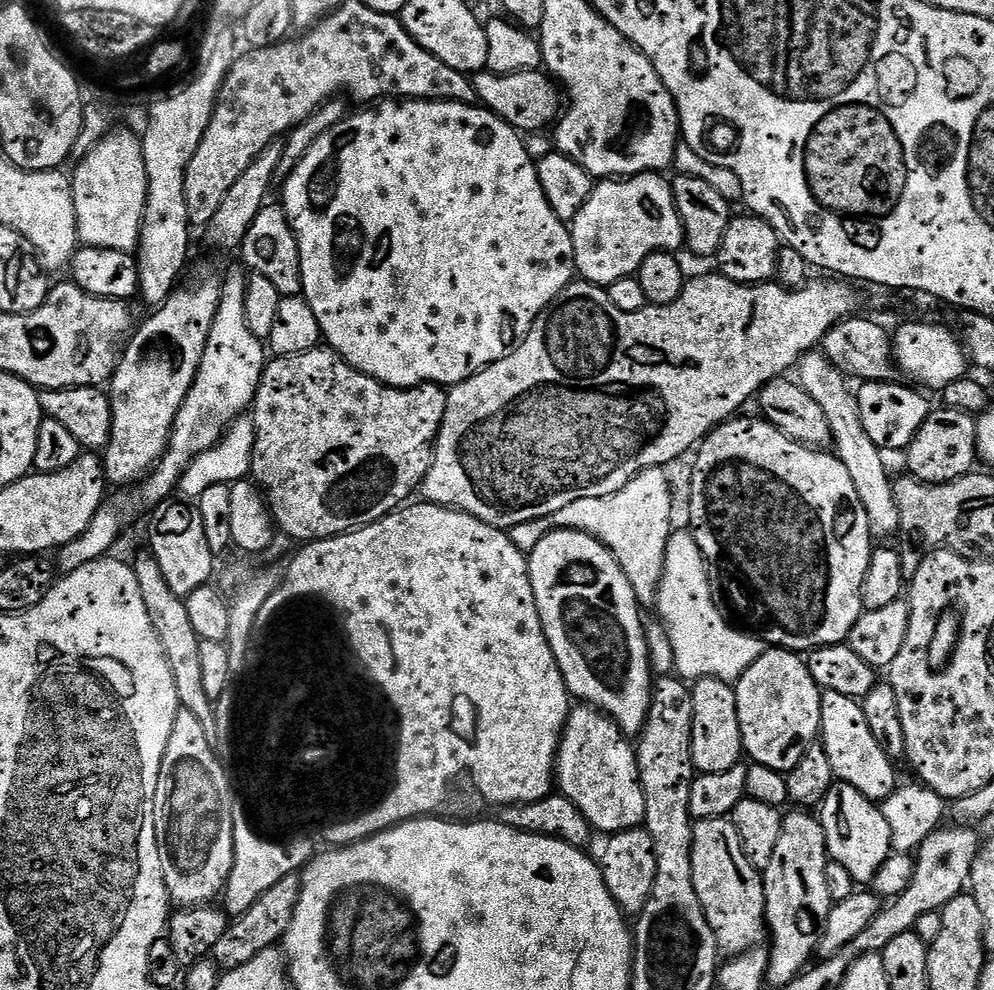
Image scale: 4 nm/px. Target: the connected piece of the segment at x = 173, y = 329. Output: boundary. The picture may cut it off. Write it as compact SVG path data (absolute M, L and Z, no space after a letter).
M200 272L188 285L177 287L165 304L159 305L156 312L144 325L137 327L125 343L120 361L116 364L116 373L110 381L110 399L112 403L112 432L109 434L107 447L102 452L104 479L116 490L139 485L140 481L159 464L168 439L172 436L172 427L178 418L182 402L196 381L198 366L206 350L206 338L210 338L210 326L214 326L214 314L218 314L220 301L219 275L212 272Z

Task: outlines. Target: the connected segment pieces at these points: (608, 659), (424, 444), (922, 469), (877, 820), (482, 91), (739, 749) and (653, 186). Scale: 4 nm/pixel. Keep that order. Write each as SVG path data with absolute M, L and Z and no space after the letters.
M557 528L546 533L528 556L528 577L542 630L562 670L569 693L580 699L577 701L597 708L612 719L625 736L635 737L643 730L652 705L654 673L648 655L648 639L644 637L646 620L640 617L642 606L636 601L634 590L614 554L590 534Z
M317 346L297 356L276 356L269 359L265 363L264 377L256 388L256 398L250 409L252 425L256 431L250 476L260 485L261 492L268 499L268 509L272 512L275 527L291 536L293 541L311 542L341 536L343 532L353 532L356 528L365 528L395 512L409 499L407 496L424 483L424 476L432 465L432 453L436 450L436 439L442 418L446 414L447 401L448 392L438 384L422 384L418 388L389 388L386 384L379 384L374 378L350 366L333 348L327 346Z
M937 407L938 410L929 411L926 422L914 434L908 443L907 475L920 480L923 484L945 484L954 482L958 478L969 475L972 467L977 467L976 454L976 416L971 412L954 410L953 408Z
M836 782L826 794L823 804L819 805L818 819L826 834L830 859L840 863L857 886L871 885L874 874L882 870L882 862L893 855L890 826L886 823L881 805L854 790L854 786Z
M485 70L475 73L471 77L471 81L477 101L483 107L489 108L496 116L503 118L509 126L521 134L543 133L545 131L543 128L547 124L555 125L561 115L561 89L554 83L553 77L543 71L524 71L500 75Z
M706 678L691 685L694 702L692 723L692 766L697 773L722 774L741 763L745 750L739 730L736 689L718 678Z
M642 172L638 176L630 176L627 178L604 178L599 181L593 187L590 198L586 202L586 206L582 206L582 210L578 210L578 214L575 218L570 221L570 231L572 234L572 241L574 242L574 258L576 259L574 268L577 273L580 272L585 281L589 284L599 284L601 286L607 286L618 282L622 278L627 276L636 276L639 273L642 262L646 262L646 258L650 258L650 254L655 252L670 252L675 253L676 248L683 249L685 247L684 243L684 227L680 221L680 215L676 209L676 203L672 197L672 185L663 175L657 174L655 172Z

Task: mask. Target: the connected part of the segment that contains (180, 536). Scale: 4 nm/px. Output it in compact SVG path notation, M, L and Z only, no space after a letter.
M169 498L163 504L151 509L152 525L148 528L147 547L152 557L162 566L162 575L174 594L186 597L203 584L213 579L214 557L206 542L206 530L202 527L202 514L198 514L195 503L183 504L177 498Z

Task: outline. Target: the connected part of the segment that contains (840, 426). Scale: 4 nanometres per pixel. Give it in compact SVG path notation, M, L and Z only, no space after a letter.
M823 351L807 352L798 365L798 382L822 411L826 414L826 422L830 422L832 435L831 447L834 454L850 470L850 478L854 481L854 490L858 490L858 498L862 498L862 510L866 510L866 522L870 522L870 530L877 541L884 542L887 536L900 532L898 522L898 505L894 503L893 477L888 476L888 468L884 465L885 453L866 434L866 426L862 426L860 402L855 391L848 389L849 377L842 373L825 358Z

